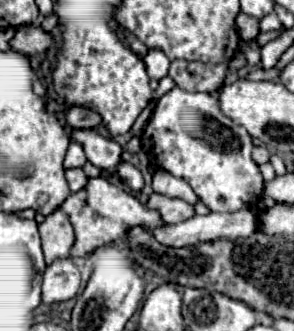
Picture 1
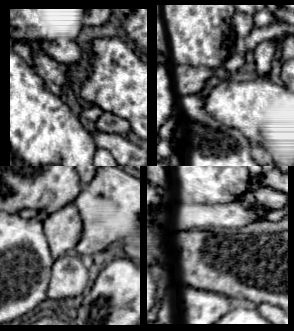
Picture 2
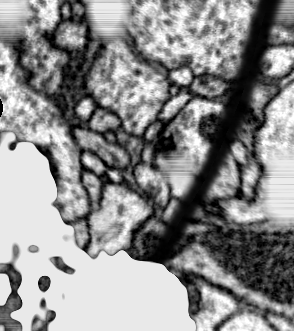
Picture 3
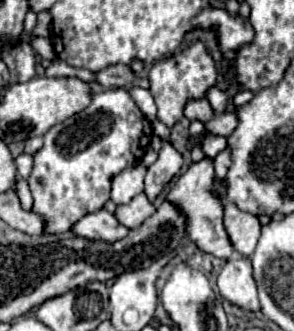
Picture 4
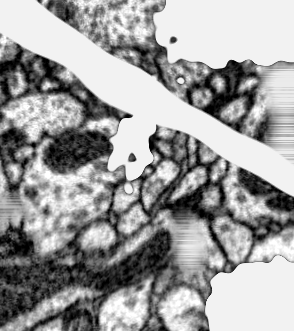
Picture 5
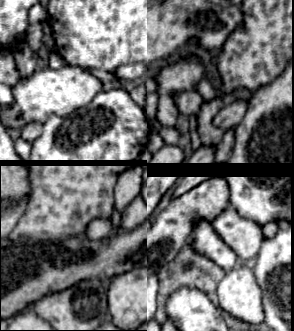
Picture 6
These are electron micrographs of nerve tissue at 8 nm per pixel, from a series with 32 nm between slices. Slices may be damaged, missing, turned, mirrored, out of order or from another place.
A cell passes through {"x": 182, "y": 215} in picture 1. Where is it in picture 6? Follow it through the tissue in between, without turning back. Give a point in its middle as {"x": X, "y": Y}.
{"x": 137, "y": 212}

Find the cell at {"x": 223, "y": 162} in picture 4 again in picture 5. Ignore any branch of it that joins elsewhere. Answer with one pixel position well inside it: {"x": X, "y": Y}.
{"x": 216, "y": 172}

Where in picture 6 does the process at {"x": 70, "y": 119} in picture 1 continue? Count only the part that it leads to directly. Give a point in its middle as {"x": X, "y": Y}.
{"x": 188, "y": 104}

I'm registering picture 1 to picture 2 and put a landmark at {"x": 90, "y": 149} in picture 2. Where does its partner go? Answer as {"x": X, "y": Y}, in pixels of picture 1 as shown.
{"x": 63, "y": 141}

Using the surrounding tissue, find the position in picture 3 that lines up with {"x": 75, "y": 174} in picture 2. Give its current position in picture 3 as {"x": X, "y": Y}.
{"x": 84, "y": 194}

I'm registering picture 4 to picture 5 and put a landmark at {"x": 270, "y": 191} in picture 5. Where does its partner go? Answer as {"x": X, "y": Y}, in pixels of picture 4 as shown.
{"x": 277, "y": 179}

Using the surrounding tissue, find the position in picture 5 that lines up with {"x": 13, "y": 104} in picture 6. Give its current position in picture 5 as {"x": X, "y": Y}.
{"x": 5, "y": 123}

